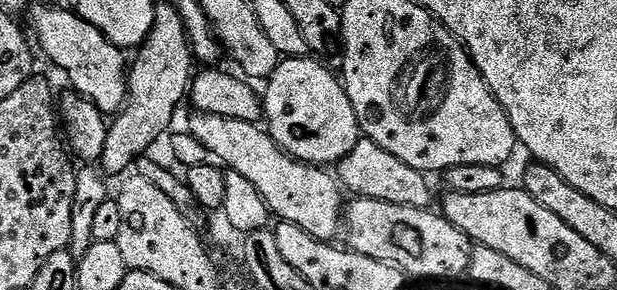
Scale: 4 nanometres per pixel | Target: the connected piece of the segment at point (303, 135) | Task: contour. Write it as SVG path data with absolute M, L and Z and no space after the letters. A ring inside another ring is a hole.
M314 56L288 57L280 60L275 68L275 74L266 82L267 94L262 94L263 111L265 114L265 128L272 139L284 153L297 161L316 167L335 167L353 147L361 140L359 120L353 111L353 103L349 103L349 95L343 87L342 80L335 77L326 69L322 60Z

